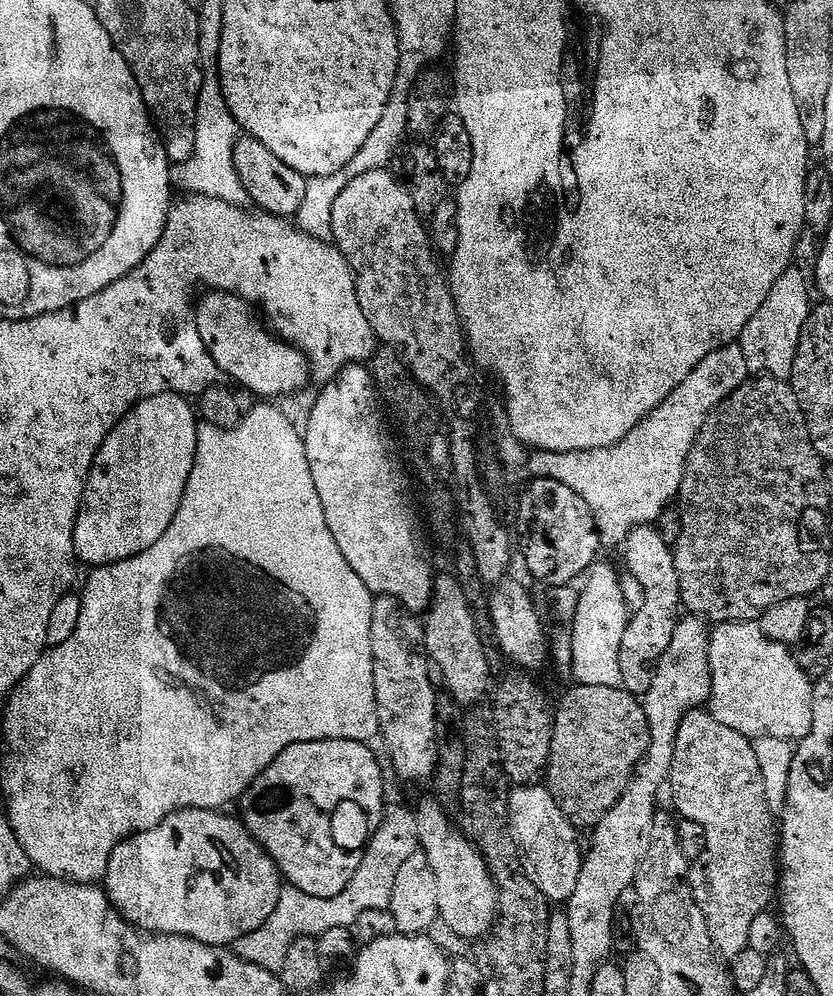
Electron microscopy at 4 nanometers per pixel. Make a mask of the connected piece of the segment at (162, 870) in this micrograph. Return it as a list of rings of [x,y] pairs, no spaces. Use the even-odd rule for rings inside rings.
[[[185,808],[185,809],[183,809],[183,810],[181,810],[181,811],[179,811],[179,812],[172,812],[172,813],[170,813],[170,814],[169,814],[169,816],[168,816],[168,818],[167,818],[167,819],[166,819],[166,820],[164,820],[164,821],[163,821],[163,822],[162,822],[162,823],[161,823],[161,824],[155,824],[155,826],[153,826],[153,828],[151,828],[151,829],[150,829],[150,830],[146,830],[146,831],[145,831],[145,832],[137,832],[137,833],[136,833],[136,835],[134,835],[134,836],[130,836],[130,837],[128,837],[128,839],[127,839],[127,840],[123,840],[123,841],[122,841],[122,842],[121,842],[121,843],[120,843],[120,844],[119,844],[119,846],[118,846],[118,847],[117,847],[117,848],[116,848],[116,849],[115,849],[115,850],[113,850],[113,852],[112,852],[112,856],[111,856],[111,858],[109,858],[109,859],[108,859],[108,874],[107,874],[107,877],[106,877],[106,891],[107,891],[107,894],[108,894],[108,898],[109,898],[109,901],[110,901],[110,903],[111,903],[111,905],[112,905],[112,907],[113,907],[113,909],[115,909],[115,911],[116,911],[116,912],[117,912],[117,913],[119,913],[119,915],[120,915],[120,916],[121,916],[121,917],[123,917],[123,919],[124,919],[124,920],[125,920],[125,921],[127,921],[127,923],[128,923],[128,924],[129,924],[129,925],[131,925],[131,927],[132,927],[132,924],[133,924],[133,926],[134,926],[134,927],[136,927],[136,928],[133,928],[133,929],[136,929],[136,930],[143,930],[143,931],[144,931],[144,932],[145,932],[145,933],[148,933],[148,934],[163,934],[163,935],[166,935],[166,936],[184,936],[184,937],[187,937],[187,938],[188,938],[188,939],[190,939],[190,940],[197,940],[197,942],[199,942],[199,943],[200,943],[200,944],[211,944],[211,945],[213,945],[213,946],[228,946],[228,945],[231,945],[231,943],[230,943],[230,942],[231,942],[231,940],[236,940],[236,939],[238,939],[238,938],[239,938],[239,936],[248,936],[248,935],[250,935],[250,934],[251,934],[251,932],[252,932],[252,935],[253,935],[253,934],[256,934],[256,933],[259,933],[259,930],[260,930],[260,927],[261,927],[261,926],[263,926],[263,924],[265,924],[265,923],[266,923],[266,922],[267,922],[267,920],[268,920],[268,919],[269,919],[269,918],[270,918],[270,914],[274,914],[274,910],[275,910],[275,909],[276,909],[276,903],[277,903],[277,902],[278,902],[278,898],[279,898],[279,897],[280,897],[280,889],[281,889],[281,887],[282,887],[282,877],[281,877],[281,875],[280,875],[280,871],[279,871],[279,870],[277,870],[277,869],[276,869],[276,864],[275,864],[275,863],[274,863],[274,862],[273,862],[273,861],[272,861],[272,859],[270,859],[270,857],[269,857],[269,856],[267,856],[267,854],[265,854],[265,852],[264,852],[264,849],[263,849],[263,848],[261,848],[261,847],[260,847],[260,845],[259,845],[259,844],[258,844],[258,843],[257,843],[257,841],[256,841],[256,840],[255,840],[255,839],[253,839],[253,837],[252,837],[252,835],[250,835],[250,833],[248,833],[248,829],[247,829],[247,828],[245,828],[245,827],[244,827],[244,825],[243,825],[243,823],[241,823],[241,821],[240,821],[240,820],[239,820],[239,819],[237,819],[237,817],[236,817],[236,816],[235,816],[235,815],[233,815],[233,816],[234,816],[234,817],[232,817],[232,816],[223,816],[223,814],[222,814],[222,813],[223,813],[223,811],[220,811],[220,810],[205,810],[205,809],[202,809],[202,808]],[[212,844],[213,844],[213,846],[214,846],[214,847],[216,847],[216,848],[217,848],[217,850],[218,850],[218,851],[220,851],[220,852],[224,852],[224,851],[228,851],[228,852],[236,852],[236,857],[234,857],[234,858],[233,858],[233,860],[232,860],[232,856],[231,856],[231,854],[230,854],[230,853],[228,853],[228,852],[224,852],[224,853],[220,853],[220,852],[212,852]],[[231,860],[232,860],[232,864],[233,864],[233,866],[234,866],[234,867],[236,867],[236,869],[232,869],[232,868],[228,868],[228,869],[226,869],[226,870],[225,870],[225,872],[220,872],[220,871],[222,871],[222,870],[223,870],[223,868],[224,868],[224,864],[228,864],[228,863],[230,863],[230,862],[231,862]]]

